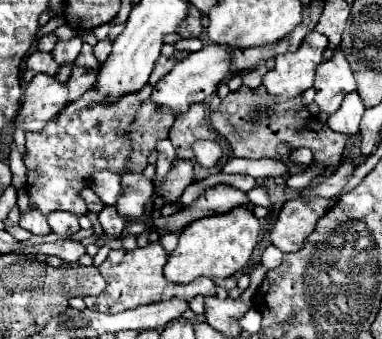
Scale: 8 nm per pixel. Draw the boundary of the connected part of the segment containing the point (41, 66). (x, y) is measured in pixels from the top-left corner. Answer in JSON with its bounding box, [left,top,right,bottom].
[24,52,58,82]

